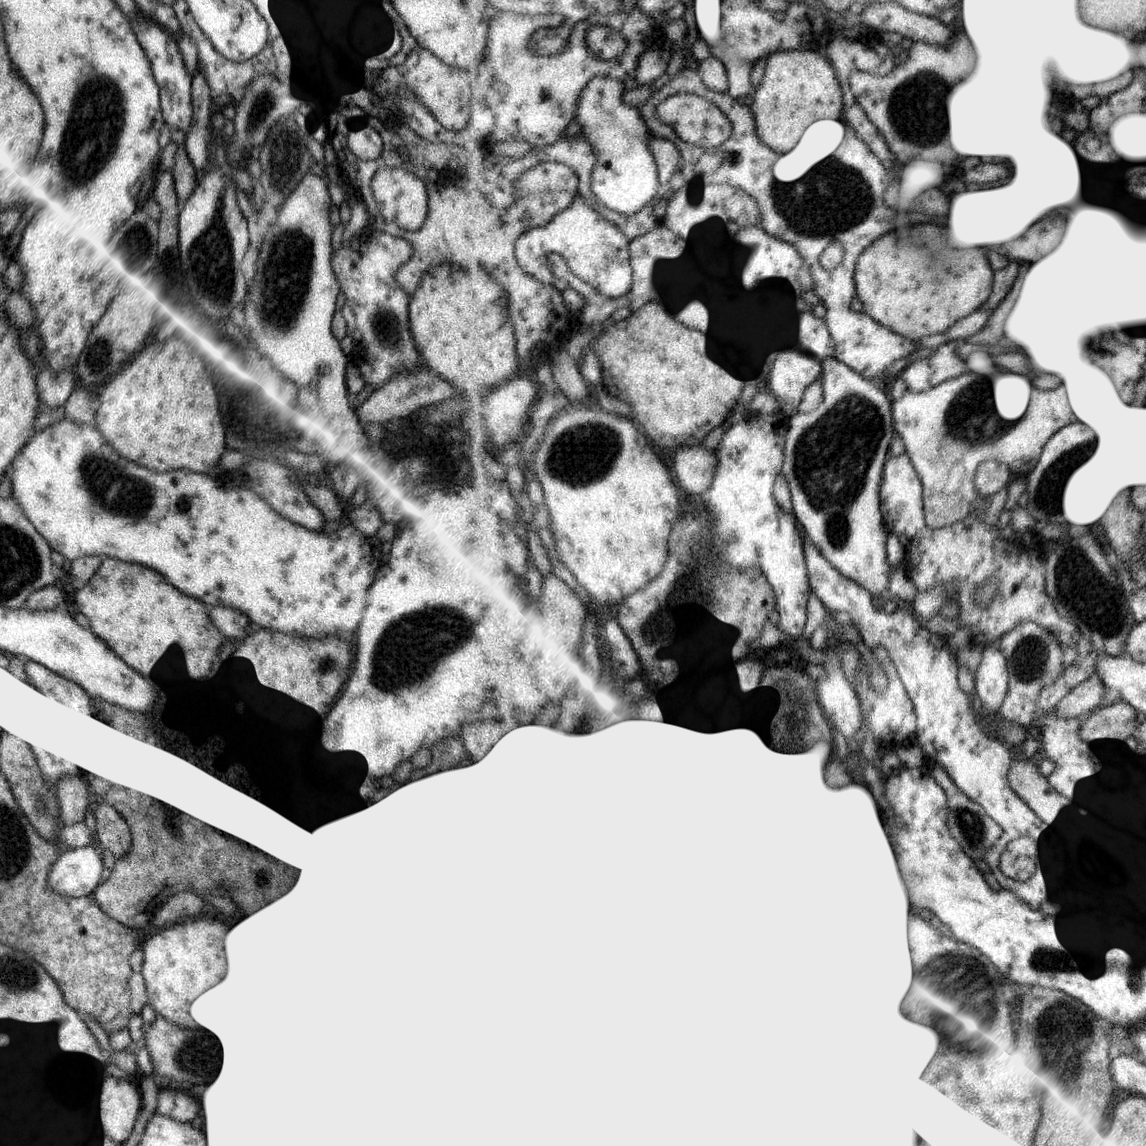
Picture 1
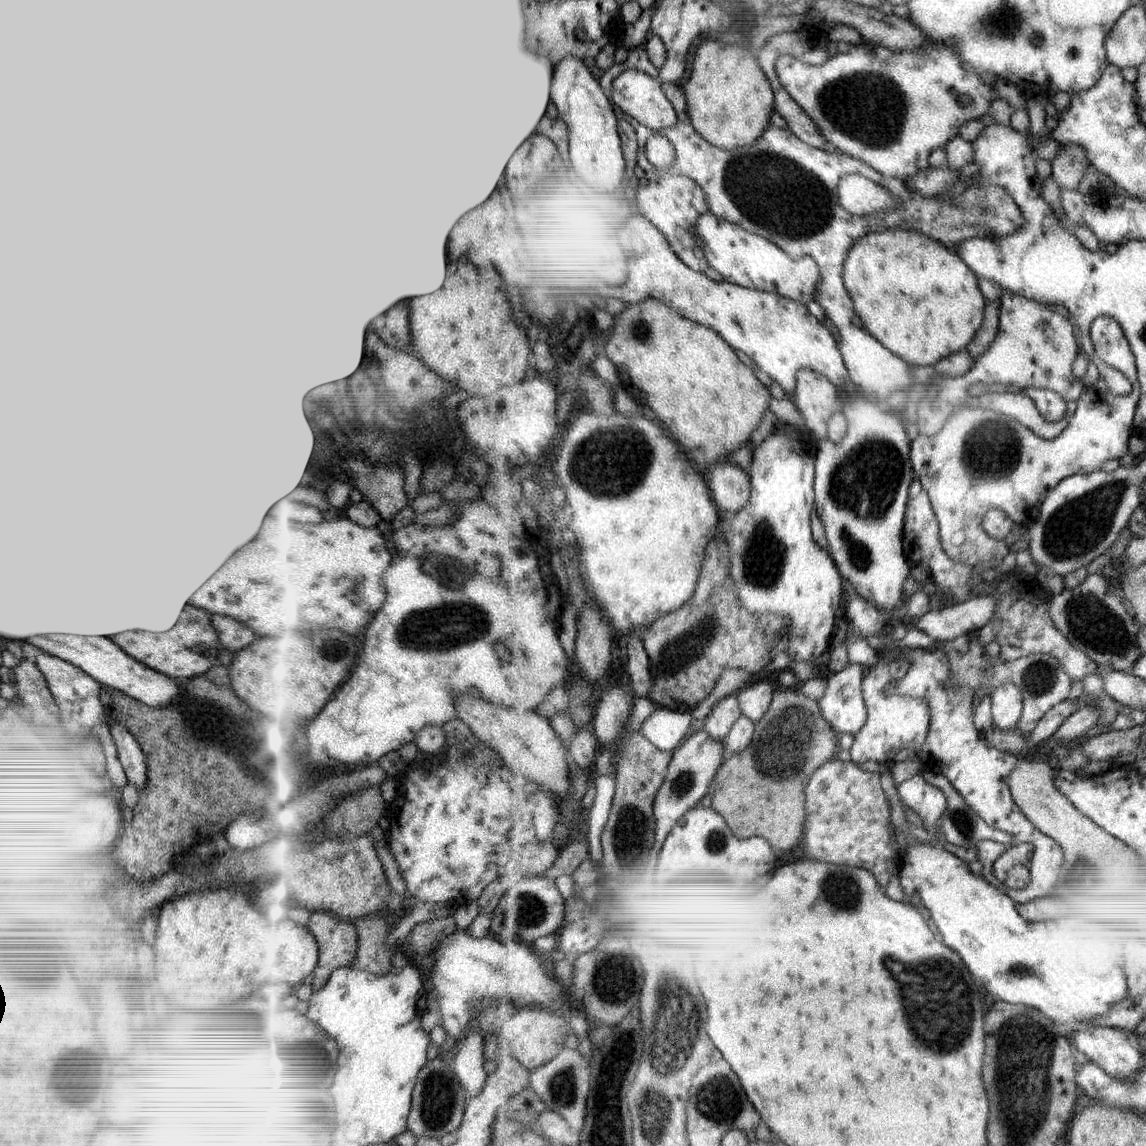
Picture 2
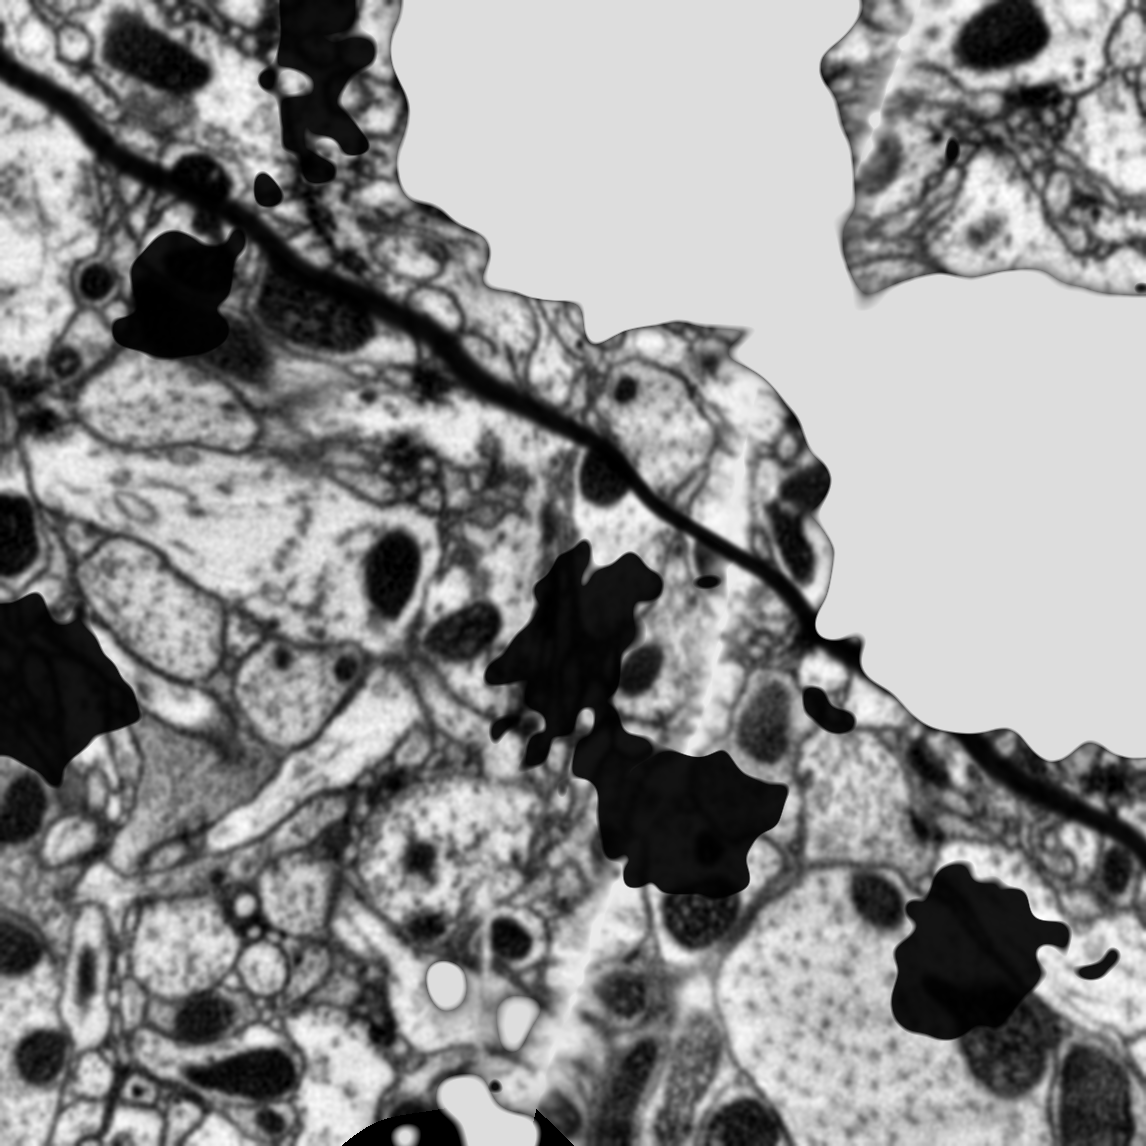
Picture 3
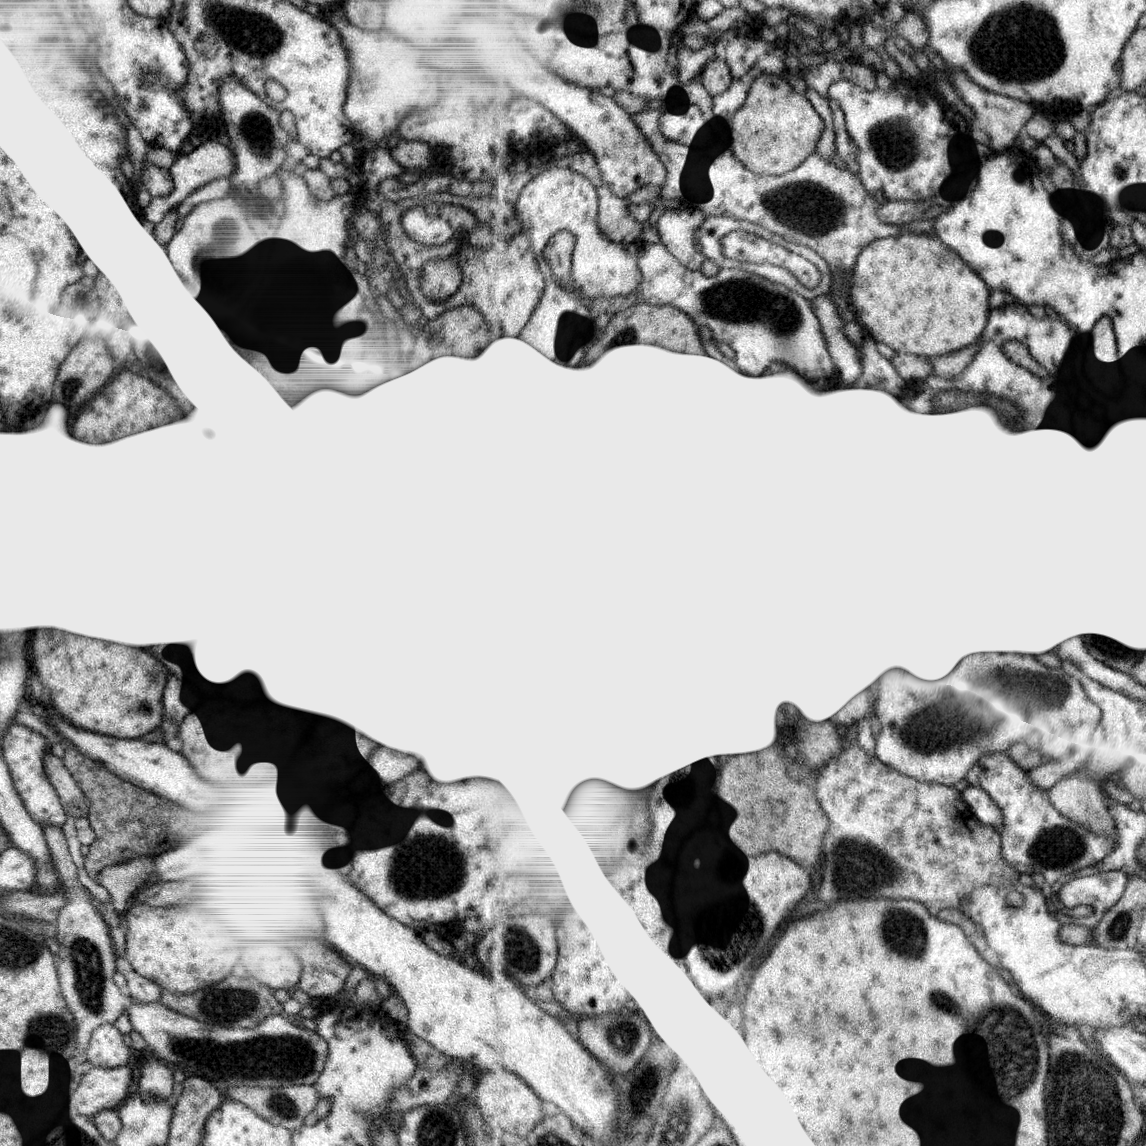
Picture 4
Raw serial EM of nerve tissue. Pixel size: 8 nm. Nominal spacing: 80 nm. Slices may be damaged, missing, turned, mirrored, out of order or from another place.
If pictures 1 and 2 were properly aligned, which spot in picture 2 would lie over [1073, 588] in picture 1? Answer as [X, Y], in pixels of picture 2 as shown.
[1089, 621]

